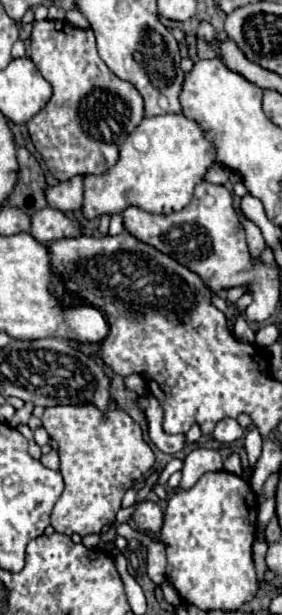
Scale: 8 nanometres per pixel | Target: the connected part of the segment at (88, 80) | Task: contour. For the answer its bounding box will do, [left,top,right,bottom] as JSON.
[27,21,143,181]

